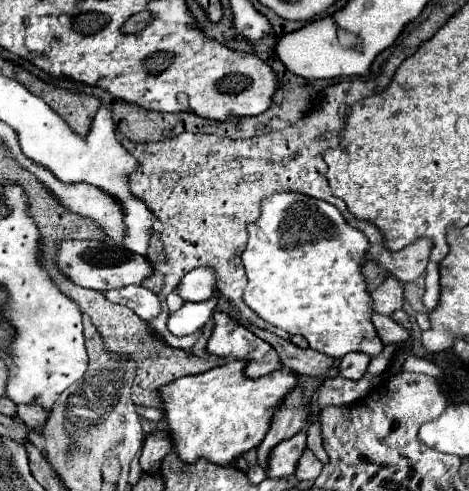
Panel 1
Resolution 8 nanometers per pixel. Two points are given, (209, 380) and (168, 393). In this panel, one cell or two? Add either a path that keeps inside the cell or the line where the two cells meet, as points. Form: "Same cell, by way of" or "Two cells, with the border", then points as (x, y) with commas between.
Same cell, by way of (186, 384)

